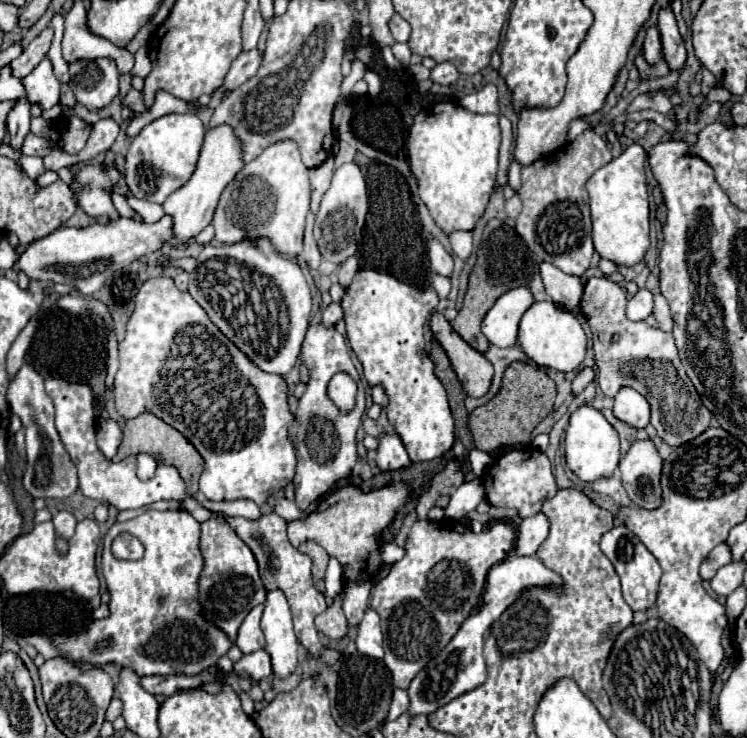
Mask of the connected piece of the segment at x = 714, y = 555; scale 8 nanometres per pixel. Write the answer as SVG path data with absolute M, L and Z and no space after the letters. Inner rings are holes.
M719 544L719 546L715 546L715 548L709 552L709 556L703 560L703 564L701 564L701 568L699 568L699 576L701 576L705 582L709 582L709 580L715 576L715 572L717 572L721 566L729 564L729 562L731 562L731 552L729 552L727 544Z

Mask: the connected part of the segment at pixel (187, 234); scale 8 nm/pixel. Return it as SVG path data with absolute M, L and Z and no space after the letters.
M219 126L211 128L205 134L203 150L197 162L197 168L187 184L183 184L179 190L175 190L169 200L163 204L163 210L167 216L173 218L173 238L179 246L185 246L191 238L195 238L201 230L205 230L211 224L215 206L219 202L219 196L223 188L235 178L235 174L243 168L241 160L241 144L237 136L233 134L231 126Z

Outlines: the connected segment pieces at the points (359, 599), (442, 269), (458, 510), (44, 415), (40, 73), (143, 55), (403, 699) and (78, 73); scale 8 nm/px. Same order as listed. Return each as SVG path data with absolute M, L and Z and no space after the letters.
M373 580L353 582L343 588L343 612L351 626L357 626L369 606L369 592L373 588Z
M429 240L429 260L431 260L431 272L439 276L453 276L453 258L445 252L439 240Z
M479 480L473 482L465 482L457 488L457 492L451 496L449 506L445 508L445 516L447 518L463 518L465 514L469 514L471 510L477 508L477 504L485 498L485 490L481 486Z
M25 364L15 380L9 384L7 390L7 402L13 414L17 414L25 426L27 432L27 468L23 474L23 486L33 498L67 498L77 492L79 482L77 482L77 468L73 460L69 458L57 430L53 424L53 402L45 394L43 388L43 378L41 374Z
M43 58L33 68L33 72L23 78L23 86L31 104L39 104L43 110L49 110L59 104L59 80L53 74L49 58Z
M139 48L139 50L135 52L135 66L133 66L131 74L137 74L137 76L145 78L149 72L151 72L151 62L149 62L147 50L145 50L145 48Z
M395 690L393 692L393 702L391 702L391 710L389 710L389 716L387 720L395 720L399 718L403 712L407 712L409 708L409 696L405 690Z
M111 58L73 62L69 64L69 74L69 86L77 102L91 112L109 106L119 94L119 72Z

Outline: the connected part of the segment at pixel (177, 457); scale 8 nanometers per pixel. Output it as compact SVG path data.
M145 412L133 420L127 420L125 430L123 430L123 442L113 460L119 462L119 460L125 460L127 456L135 456L139 452L151 454L151 456L159 458L159 462L175 466L187 486L187 492L191 496L197 492L197 482L203 472L203 458L199 456L199 452L195 452L195 446L181 432L175 432L175 428L171 428L169 424L163 424L163 420L159 420L157 416L151 416L151 412Z

